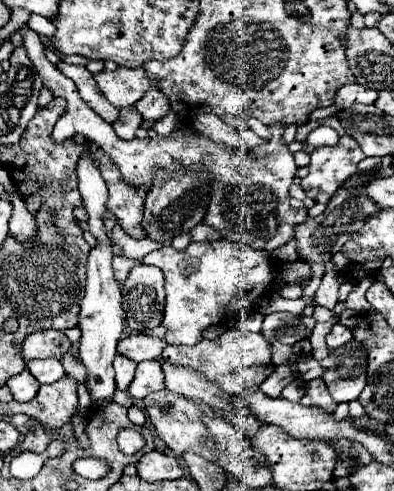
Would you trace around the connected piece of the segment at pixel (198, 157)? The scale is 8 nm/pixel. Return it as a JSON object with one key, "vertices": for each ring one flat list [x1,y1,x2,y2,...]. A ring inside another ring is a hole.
{"vertices":[[27,24,19,26,21,36,23,36,23,48,27,50,29,60,37,68,43,86,53,92,53,96,63,96,67,100,67,112,57,120,53,128,53,140,63,142,67,138,73,138,75,134,83,134,89,142,95,142,99,148,103,148,111,160,117,164,121,170,123,178,131,186,143,186,143,184,153,184,153,170,155,168,167,168,175,170,175,166,193,166,193,164,203,164,215,178,213,182,213,198,209,202,209,210,205,214,205,224,221,230,223,238,229,242,239,242,243,246,263,250,263,252,273,252,275,248,287,244,293,240,293,230,307,218,307,210,303,202,293,200,289,194,289,186,295,178,297,164,293,160,293,154,289,148,281,142,281,134,286,126,283,124,273,124,269,126,273,132,273,138,257,148,251,148,247,154,235,154,239,152,237,148,227,148,227,146,217,146,213,140,207,136,183,136,183,138,133,138,133,140,121,140,117,138,115,130,111,124,107,124,101,116,97,116,79,96,79,90,73,80,63,76,45,56,45,46,41,42,41,36,33,32]]}

